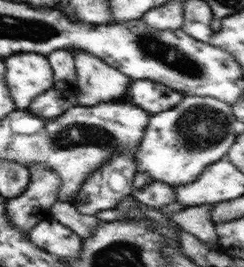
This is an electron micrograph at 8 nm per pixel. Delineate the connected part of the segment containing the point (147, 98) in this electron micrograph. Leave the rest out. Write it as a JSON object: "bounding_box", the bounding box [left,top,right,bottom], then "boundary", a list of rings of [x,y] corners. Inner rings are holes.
{"bounding_box":[123,80,185,115],"boundary":[[[133,80],[127,92],[123,100],[133,103],[141,110],[145,109],[151,115],[173,108],[185,97],[185,94],[170,90],[152,80]]]}

